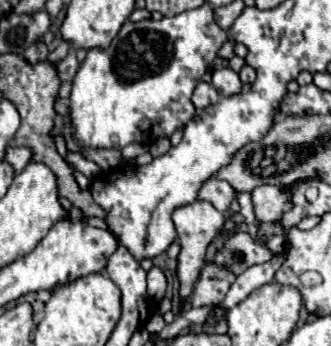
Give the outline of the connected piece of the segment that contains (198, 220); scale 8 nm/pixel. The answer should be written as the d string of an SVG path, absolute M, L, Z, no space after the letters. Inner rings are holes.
M192 202L188 206L182 206L178 210L174 210L172 214L172 222L176 226L178 232L178 242L180 242L180 254L178 254L178 264L176 264L176 276L180 280L180 308L182 302L190 298L194 284L200 276L200 270L204 266L204 258L206 258L206 248L210 246L210 242L218 236L218 232L222 230L226 218L222 212L218 212L210 202Z

